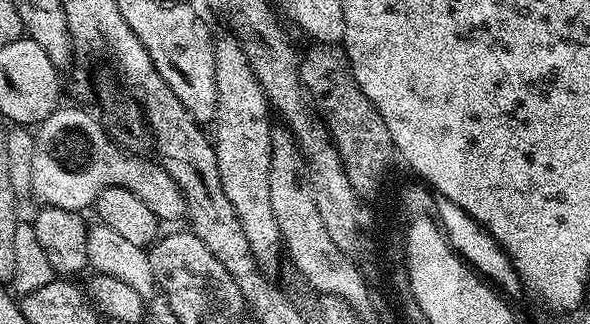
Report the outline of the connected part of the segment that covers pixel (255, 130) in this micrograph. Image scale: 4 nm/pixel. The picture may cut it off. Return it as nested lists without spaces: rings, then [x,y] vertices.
[[[223,32],[215,37],[214,67],[218,113],[212,123],[212,141],[220,168],[220,184],[224,184],[224,192],[232,200],[232,208],[236,208],[236,216],[240,216],[244,236],[248,236],[259,266],[271,268],[277,264],[278,253],[281,255],[284,247],[276,216],[272,216],[272,199],[268,197],[268,172],[272,168],[270,103],[233,34]]]

